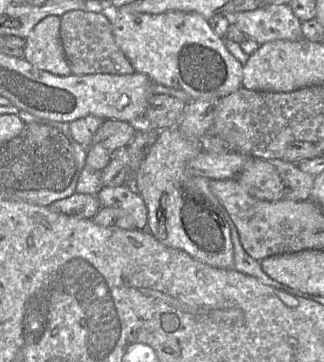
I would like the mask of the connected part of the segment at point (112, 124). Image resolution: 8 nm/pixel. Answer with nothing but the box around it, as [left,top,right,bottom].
[93,119,138,153]

